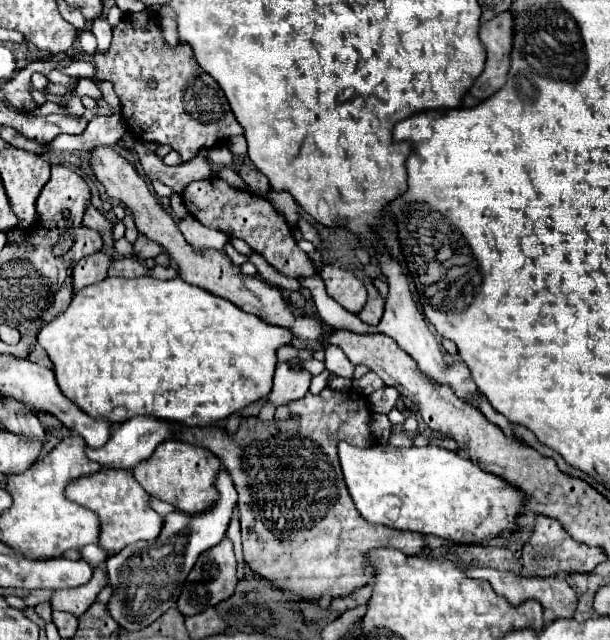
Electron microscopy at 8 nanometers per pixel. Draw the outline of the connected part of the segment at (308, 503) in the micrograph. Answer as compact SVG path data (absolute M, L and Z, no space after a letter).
M324 388L318 396L308 392L302 400L288 404L288 408L292 410L290 420L262 422L260 418L244 418L240 422L238 434L234 436L228 436L226 430L214 426L176 426L178 440L208 448L222 460L224 468L230 472L238 490L238 510L246 566L284 592L298 594L306 600L316 600L324 592L332 592L332 596L338 598L370 584L370 578L374 576L374 566L368 562L366 554L374 548L392 546L410 556L420 554L426 548L424 536L420 548L420 534L400 532L382 524L366 522L354 508L354 502L344 484L338 460L338 442L344 440L352 446L370 446L370 440L376 440L370 430L372 410L368 406L368 398L358 392L338 392L332 388Z

